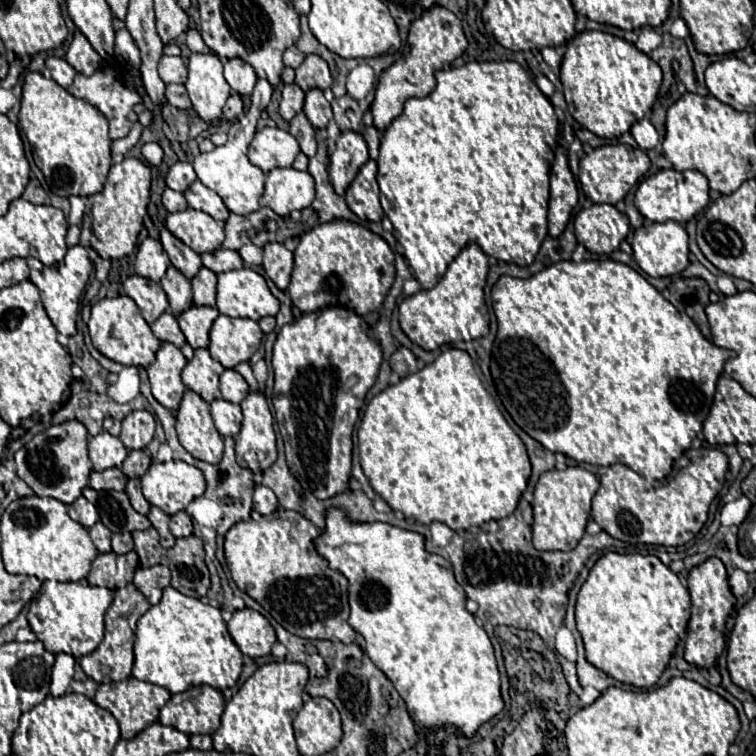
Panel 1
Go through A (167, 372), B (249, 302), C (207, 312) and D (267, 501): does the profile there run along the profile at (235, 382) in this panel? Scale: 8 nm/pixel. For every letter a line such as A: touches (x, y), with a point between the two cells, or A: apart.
A: apart
B: apart
C: apart
D: apart

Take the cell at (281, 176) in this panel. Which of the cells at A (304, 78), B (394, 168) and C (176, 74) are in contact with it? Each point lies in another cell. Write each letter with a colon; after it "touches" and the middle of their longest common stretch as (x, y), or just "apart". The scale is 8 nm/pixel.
A: apart
B: apart
C: apart

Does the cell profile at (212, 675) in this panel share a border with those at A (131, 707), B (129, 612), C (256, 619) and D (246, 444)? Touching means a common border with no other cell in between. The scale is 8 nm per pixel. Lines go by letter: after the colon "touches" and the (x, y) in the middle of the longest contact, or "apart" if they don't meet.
A: touches (153, 683)
B: touches (135, 638)
C: touches (234, 640)
D: apart

